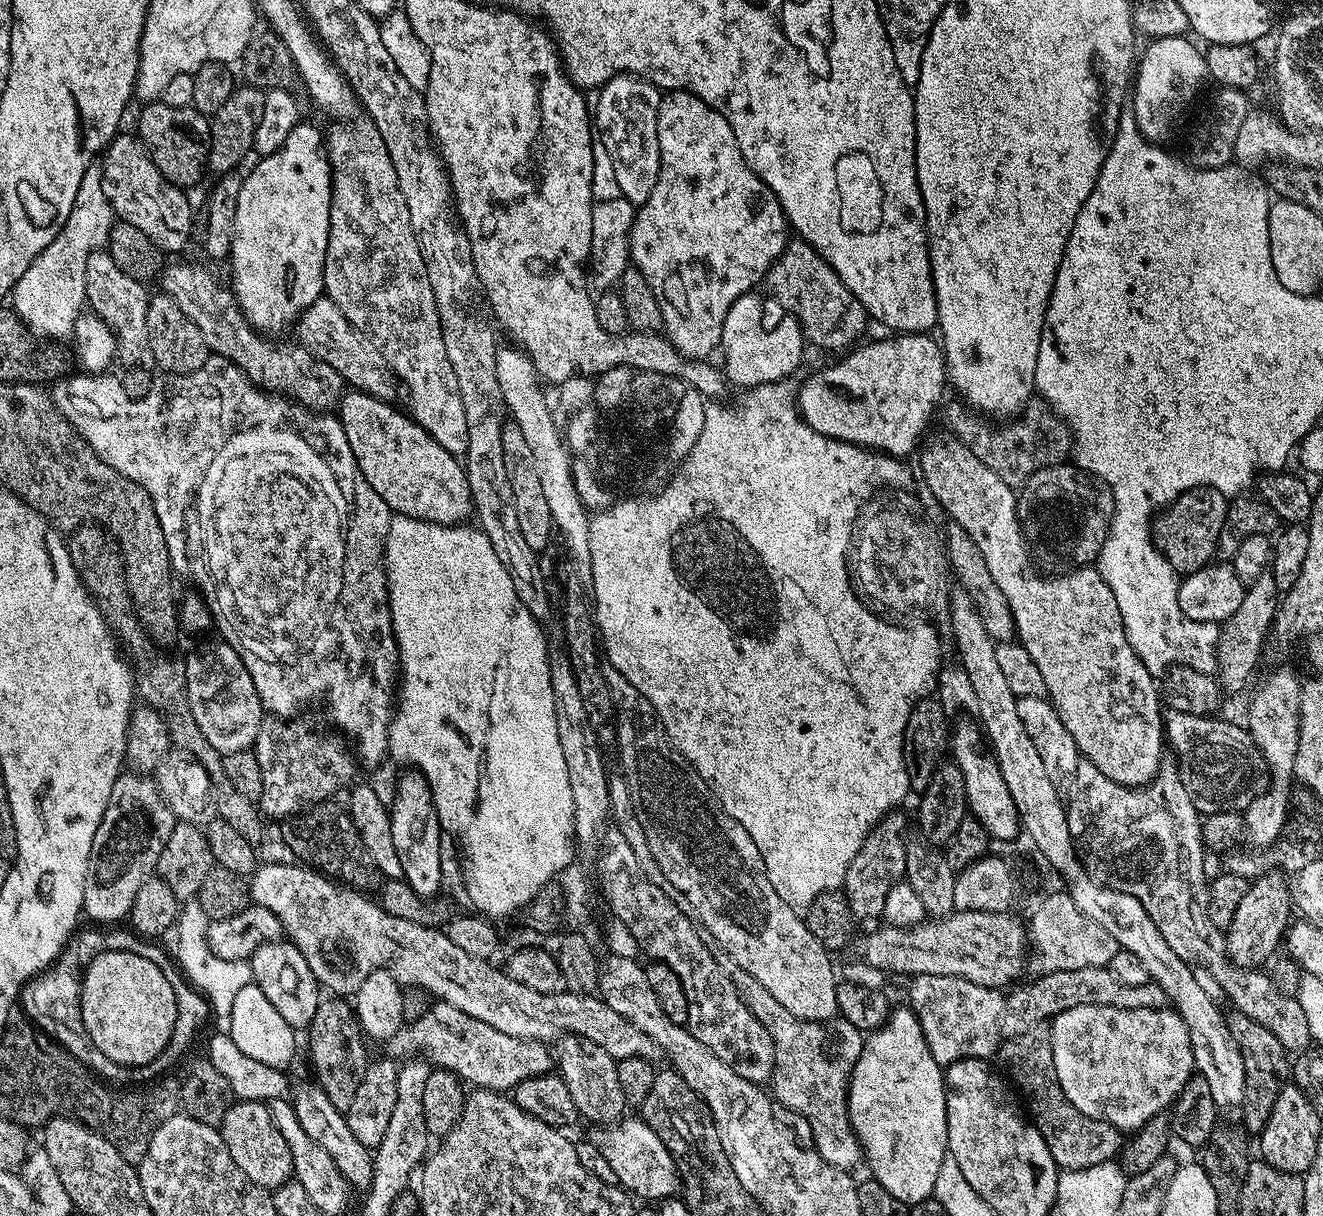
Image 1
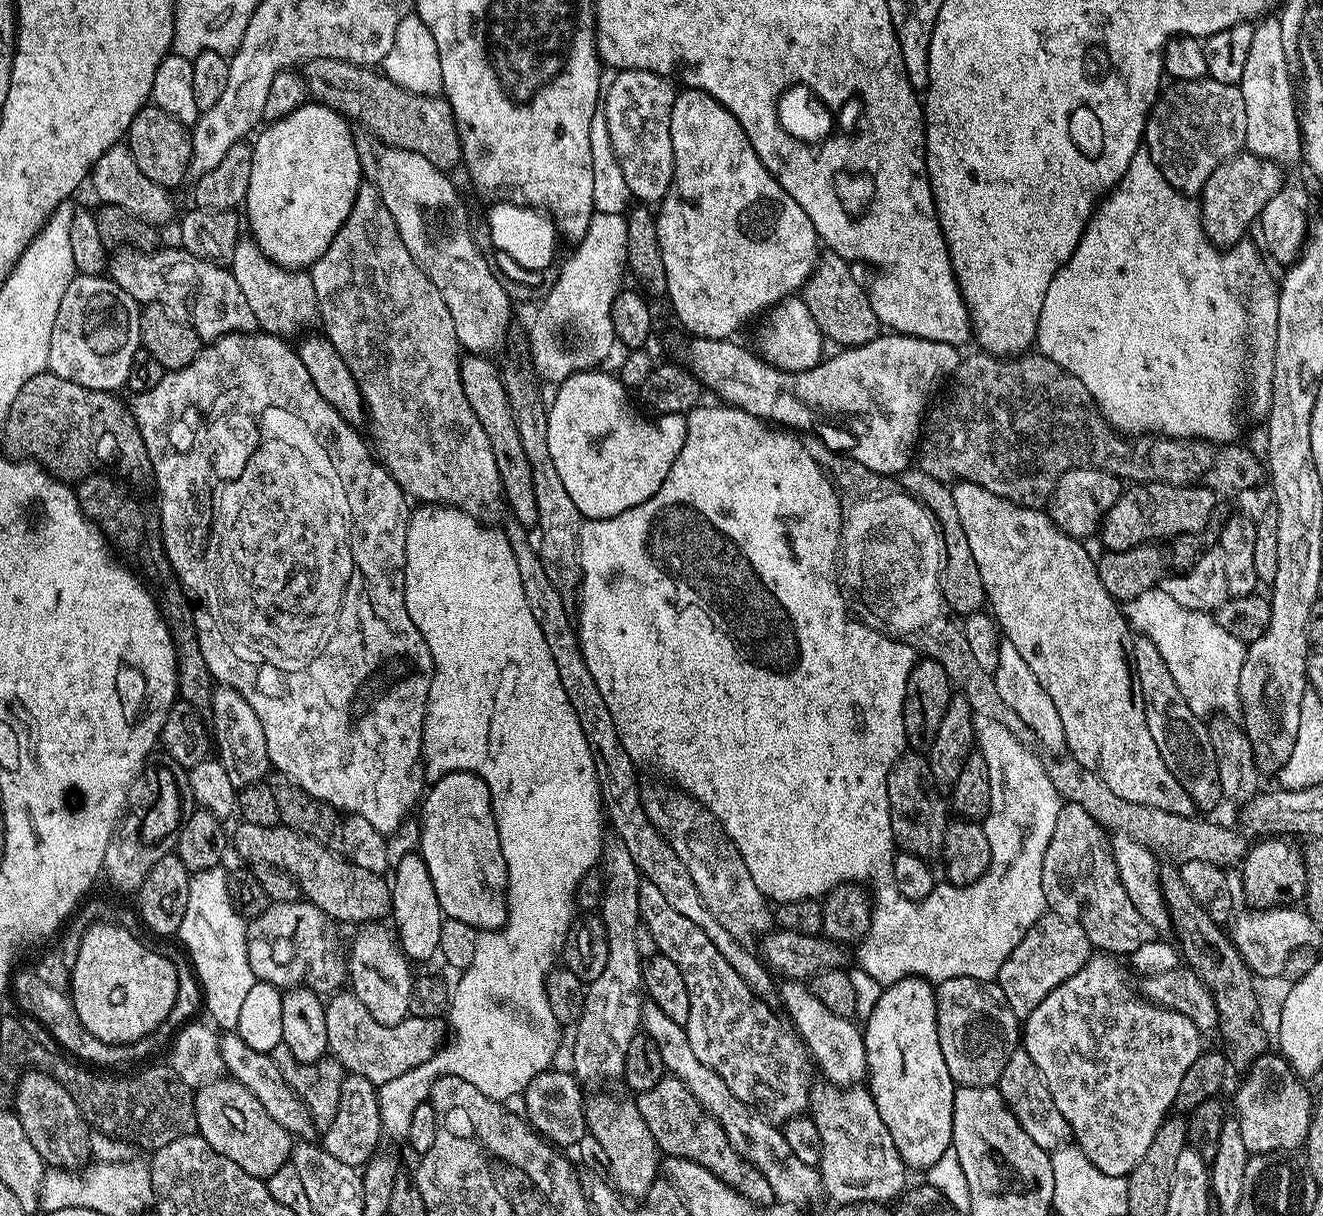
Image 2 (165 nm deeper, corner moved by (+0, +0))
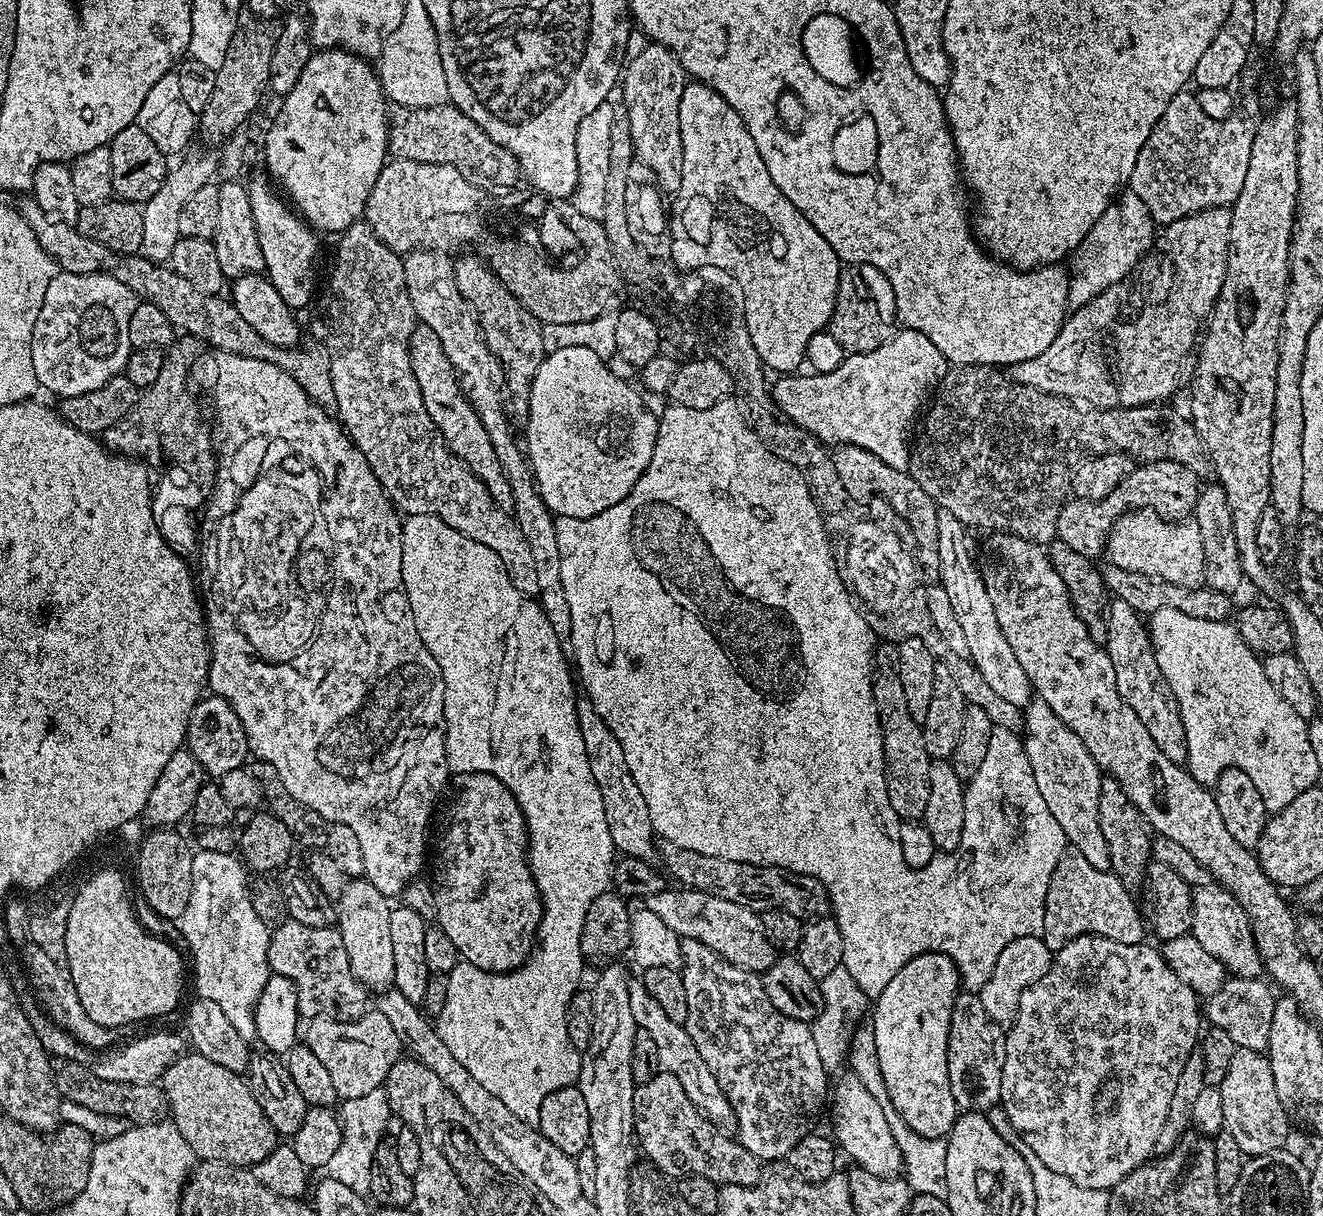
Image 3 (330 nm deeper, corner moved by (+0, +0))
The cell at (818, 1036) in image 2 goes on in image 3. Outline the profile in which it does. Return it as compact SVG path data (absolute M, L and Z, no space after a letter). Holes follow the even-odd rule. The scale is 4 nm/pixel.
M845 1071L845 1076L840 1081L835 1081L830 1092L830 1108L836 1113L832 1120L836 1123L835 1143L839 1151L844 1152L853 1161L855 1167L864 1168L875 1176L886 1176L896 1178L901 1175L904 1162L903 1155L899 1153L898 1146L894 1142L894 1137L890 1134L888 1123L882 1109L877 1105L862 1080L856 1077L852 1071Z

